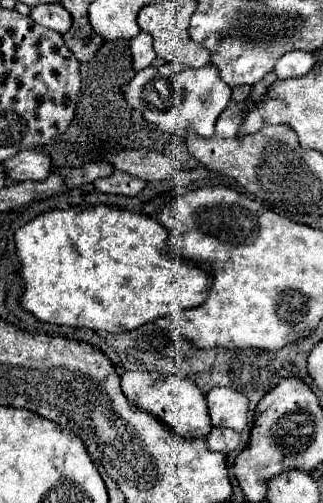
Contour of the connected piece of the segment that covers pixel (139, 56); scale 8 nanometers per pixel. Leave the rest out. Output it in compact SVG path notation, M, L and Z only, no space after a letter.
M141 31L135 39L131 39L131 57L133 57L133 69L135 71L141 71L141 69L151 65L151 61L155 59L151 35Z

